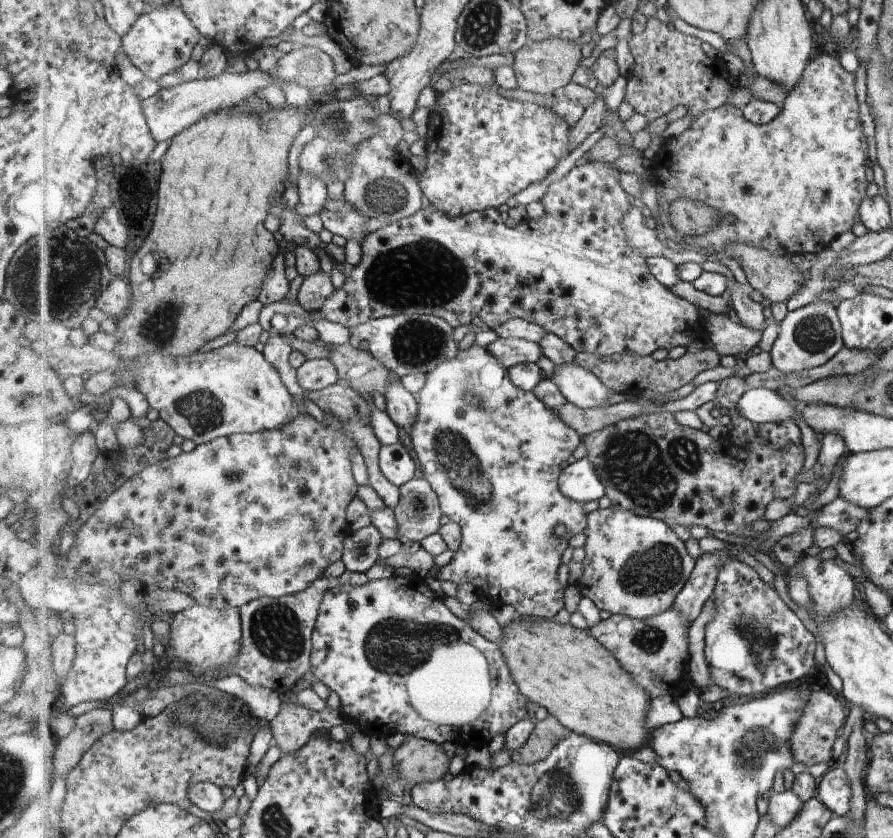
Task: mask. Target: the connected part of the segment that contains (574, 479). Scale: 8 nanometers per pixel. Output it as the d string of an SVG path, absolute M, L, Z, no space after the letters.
M587 456L565 468L559 477L559 486L565 496L580 503L601 500L607 494L595 465Z

